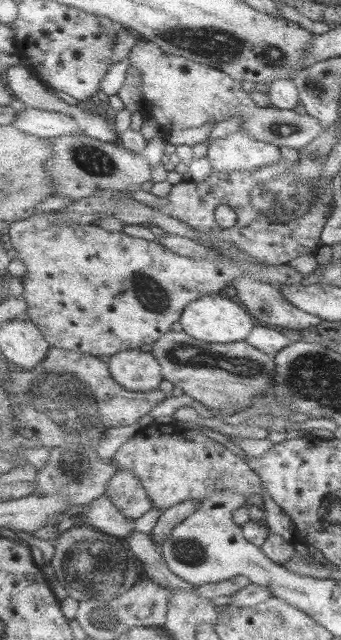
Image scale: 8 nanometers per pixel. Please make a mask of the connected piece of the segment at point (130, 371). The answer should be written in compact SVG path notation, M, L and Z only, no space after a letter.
M140 348L108 358L112 376L131 391L153 391L165 381L164 368L153 353Z

